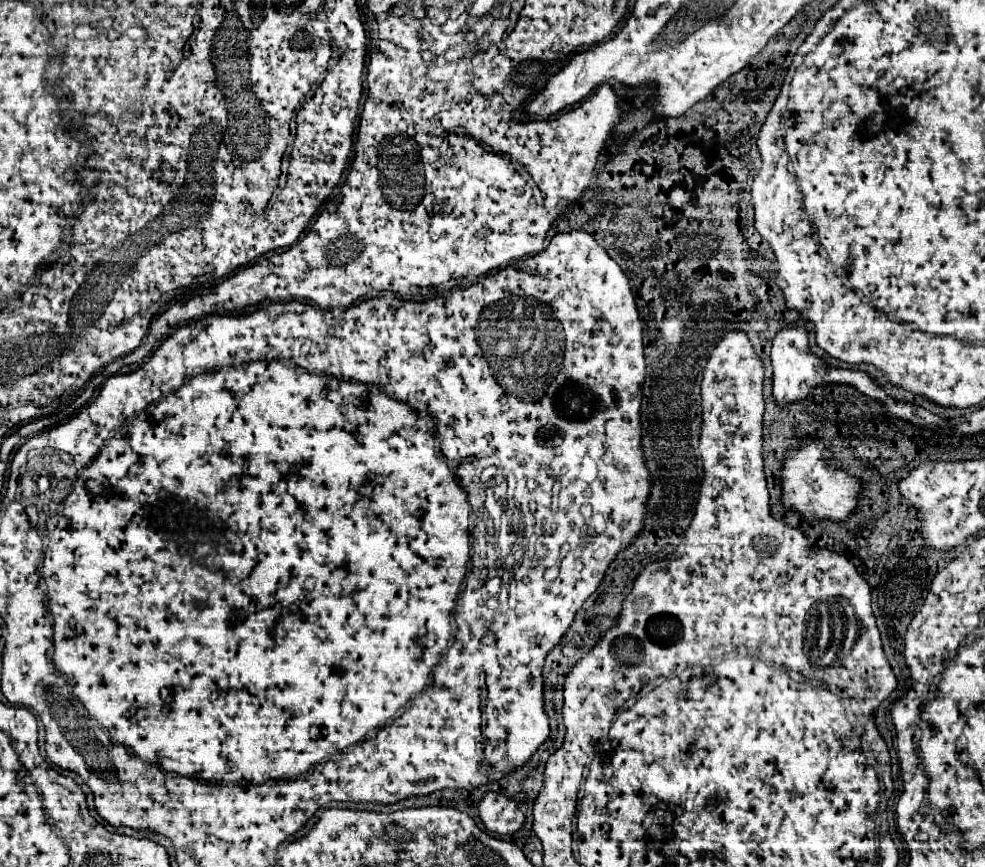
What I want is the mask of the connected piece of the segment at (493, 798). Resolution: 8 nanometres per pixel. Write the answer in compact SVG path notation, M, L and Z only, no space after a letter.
M488 793L480 801L478 811L486 829L496 835L514 835L524 825L524 813L518 805L498 793Z

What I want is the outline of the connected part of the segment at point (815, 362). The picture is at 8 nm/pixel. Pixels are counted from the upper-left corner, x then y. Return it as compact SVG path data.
M784 327L772 345L772 397L778 407L792 405L796 401L804 401L810 397L814 387L818 385L832 385L828 383L828 365L818 359L816 355L808 353L808 333L800 327Z

